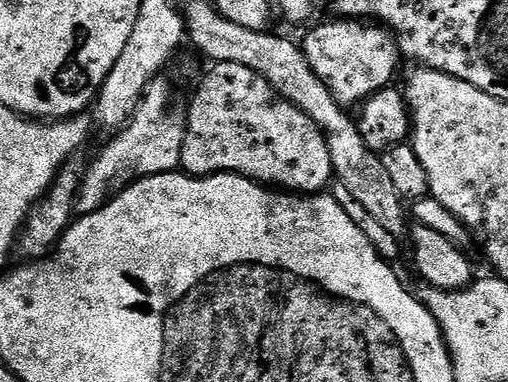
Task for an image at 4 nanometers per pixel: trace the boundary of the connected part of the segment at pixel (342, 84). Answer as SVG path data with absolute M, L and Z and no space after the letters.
M333 18L330 24L321 24L318 28L310 27L303 39L303 47L307 62L311 62L311 70L319 74L319 78L331 90L331 94L343 106L360 105L369 99L374 92L390 87L394 83L393 75L397 72L399 49L392 32L373 22L362 22L357 18Z

